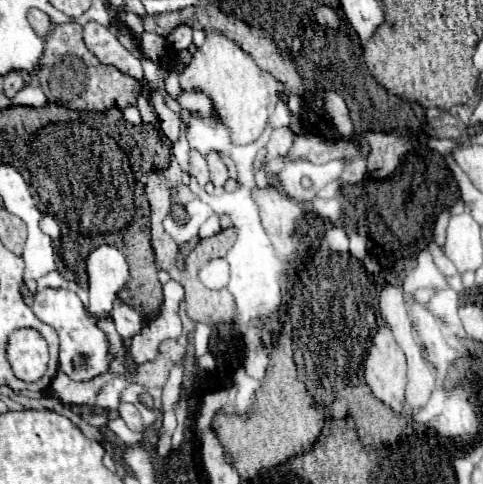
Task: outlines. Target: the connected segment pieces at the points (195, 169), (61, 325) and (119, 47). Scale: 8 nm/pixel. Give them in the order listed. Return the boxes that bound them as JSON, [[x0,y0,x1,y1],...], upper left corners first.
[[190,149,208,185],[34,289,112,381],[84,23,144,83]]

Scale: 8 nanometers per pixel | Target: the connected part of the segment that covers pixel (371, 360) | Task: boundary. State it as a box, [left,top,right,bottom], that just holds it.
[364,319,408,413]

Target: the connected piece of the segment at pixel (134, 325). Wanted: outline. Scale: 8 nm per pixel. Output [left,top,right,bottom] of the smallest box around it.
[112,299,144,339]

